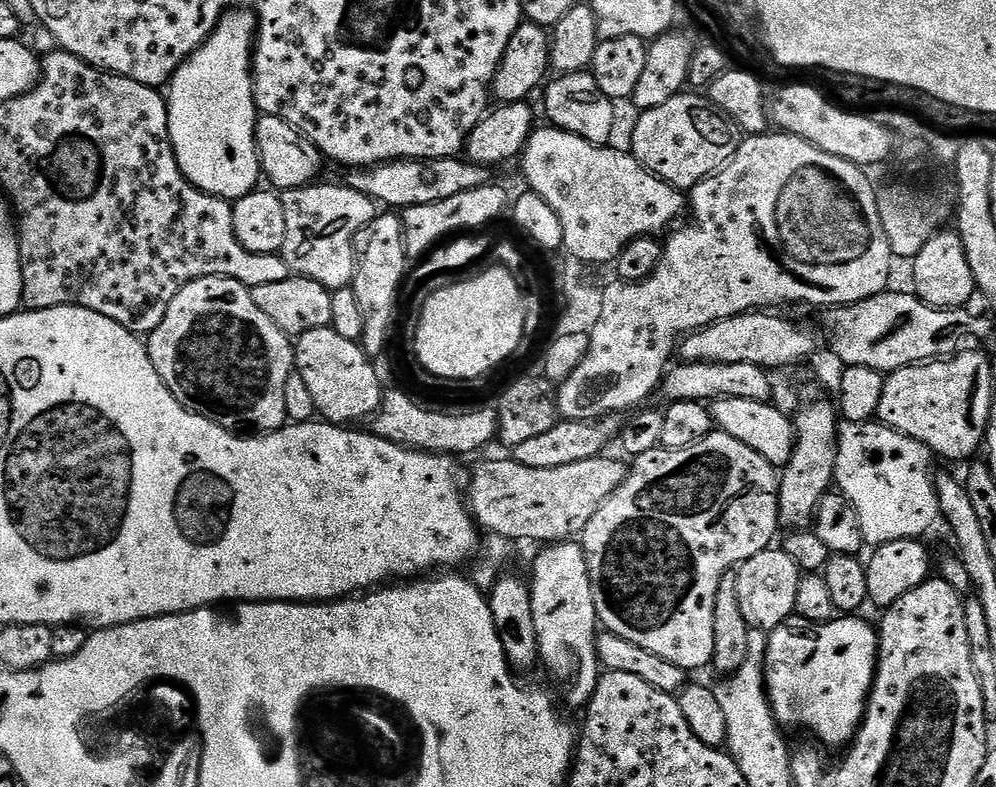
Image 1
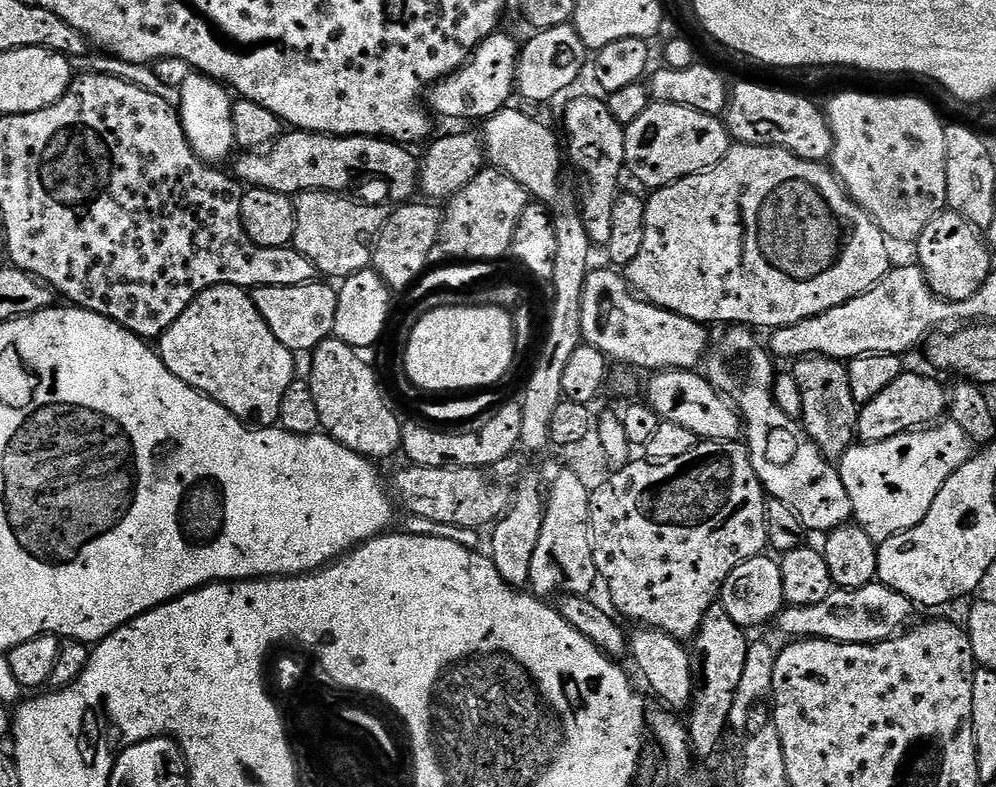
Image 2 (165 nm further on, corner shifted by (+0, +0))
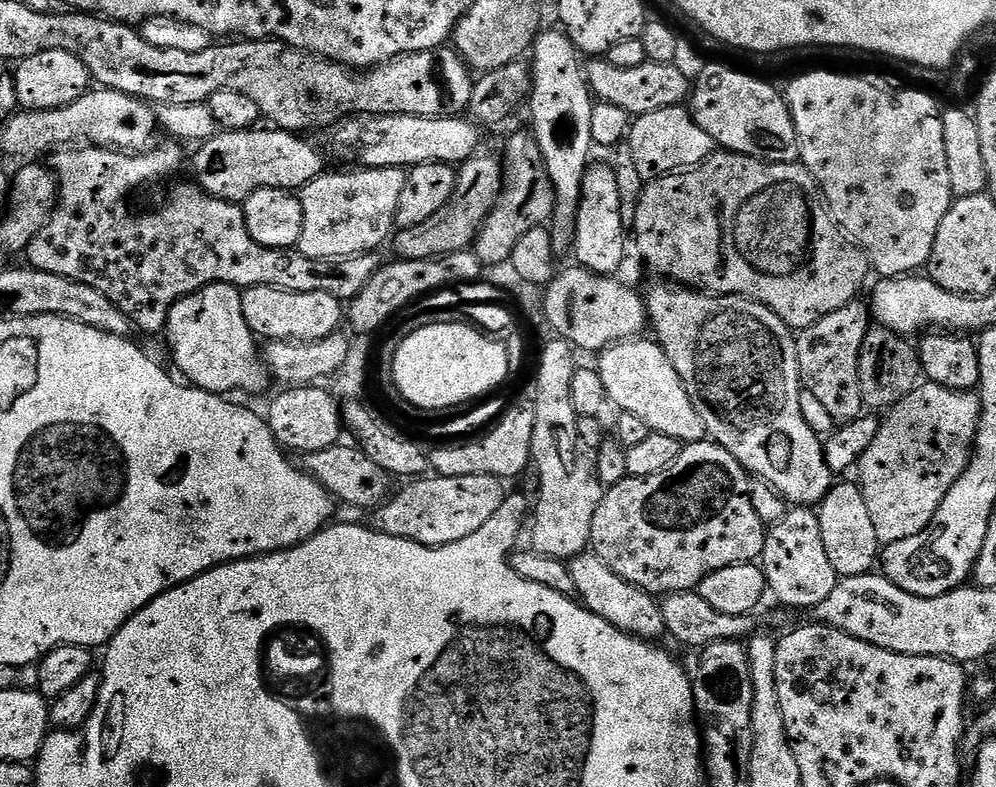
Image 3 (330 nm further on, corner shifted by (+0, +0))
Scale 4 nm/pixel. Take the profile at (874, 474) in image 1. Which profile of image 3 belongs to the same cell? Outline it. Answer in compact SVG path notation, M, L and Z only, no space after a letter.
M921 382L887 416L888 421L885 419L880 425L878 438L874 438L870 450L860 456L858 465L860 493L866 500L866 510L870 510L874 534L878 534L881 545L893 544L926 530L938 506L942 506L942 498L946 498L950 486L958 482L972 459L976 426L980 422L980 398L975 391L955 392L946 386Z

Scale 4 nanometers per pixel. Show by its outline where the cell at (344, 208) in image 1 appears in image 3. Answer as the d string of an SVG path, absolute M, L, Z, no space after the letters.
M369 168L367 170L356 170L360 172L332 172L322 174L318 178L311 180L305 188L299 189L298 195L302 202L302 234L298 250L306 254L306 258L346 258L347 256L357 256L363 252L376 252L384 244L384 239L391 237L396 223L396 211L398 210L398 198L402 195L402 186L406 186L407 171L403 168Z

